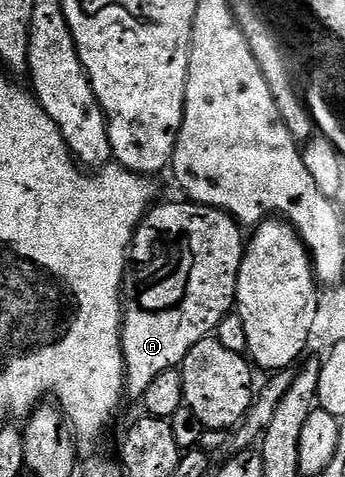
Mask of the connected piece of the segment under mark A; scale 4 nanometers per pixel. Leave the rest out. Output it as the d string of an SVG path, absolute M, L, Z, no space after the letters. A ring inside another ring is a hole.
M186 201L161 202L152 205L135 229L127 256L127 272L123 276L123 330L119 335L128 399L142 399L145 388L161 372L182 367L189 348L203 338L212 337L221 320L236 305L237 280L245 249L244 227L230 214L212 206L188 205Z

